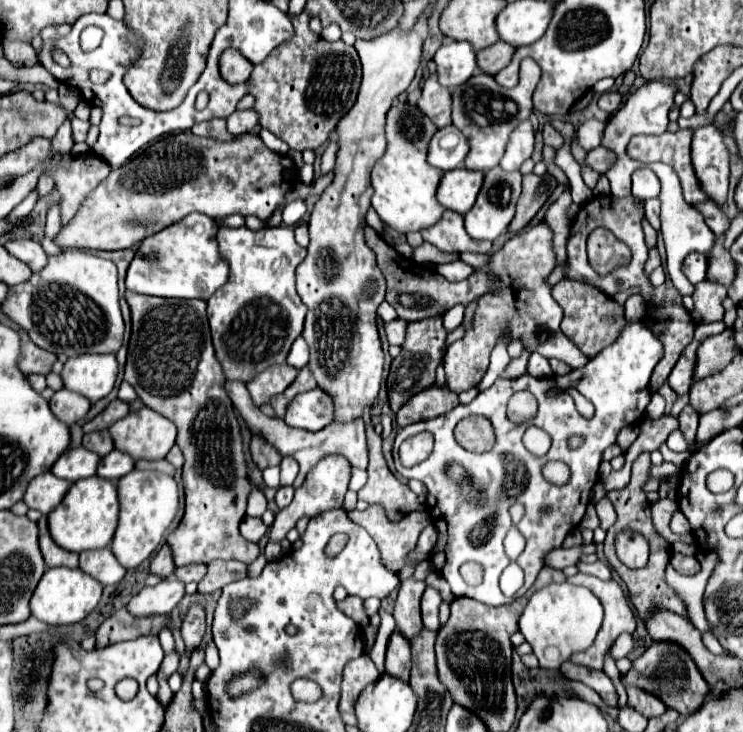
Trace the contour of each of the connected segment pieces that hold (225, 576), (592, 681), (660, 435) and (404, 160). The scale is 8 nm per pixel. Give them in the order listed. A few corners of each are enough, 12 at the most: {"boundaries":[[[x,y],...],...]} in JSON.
{"boundaries":[[[213,561],[199,593],[245,579],[241,561]],[[565,661],[569,679],[593,687],[607,705],[617,707],[615,685],[603,671]],[[671,415],[643,419],[639,437],[625,453],[631,467],[641,451],[655,451],[679,421]],[[415,105],[387,113],[371,205],[403,235],[435,225],[437,127]]]}

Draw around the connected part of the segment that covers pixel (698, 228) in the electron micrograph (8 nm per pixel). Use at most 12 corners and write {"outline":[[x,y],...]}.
{"outline":[[649,163],[661,181],[667,273],[681,295],[685,255],[707,253],[715,235],[683,199],[671,165]]}

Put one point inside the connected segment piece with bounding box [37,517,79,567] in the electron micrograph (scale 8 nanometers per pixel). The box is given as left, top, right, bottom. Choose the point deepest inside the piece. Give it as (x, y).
(54, 556)

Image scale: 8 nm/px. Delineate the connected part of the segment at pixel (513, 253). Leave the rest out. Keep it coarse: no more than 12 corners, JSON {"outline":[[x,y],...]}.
{"outline":[[545,223],[491,255],[495,289],[443,359],[447,387],[479,385],[505,327],[543,357],[589,361],[559,329]]}

